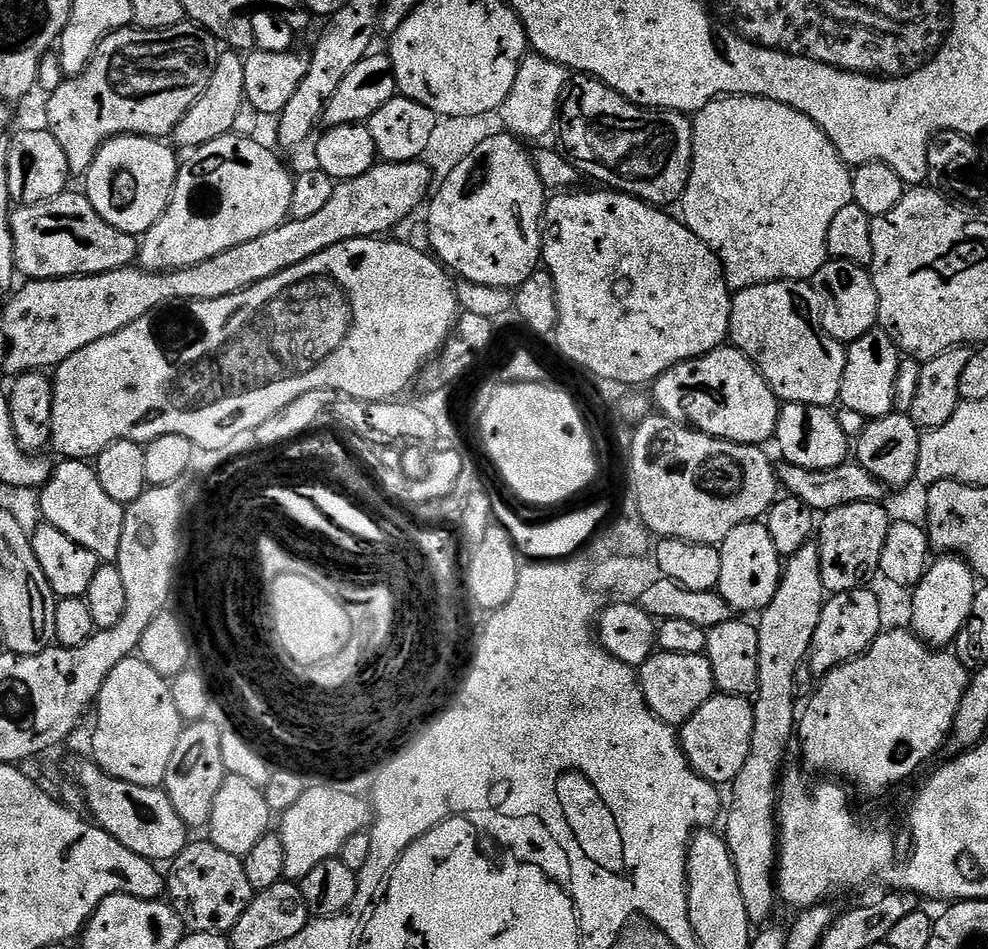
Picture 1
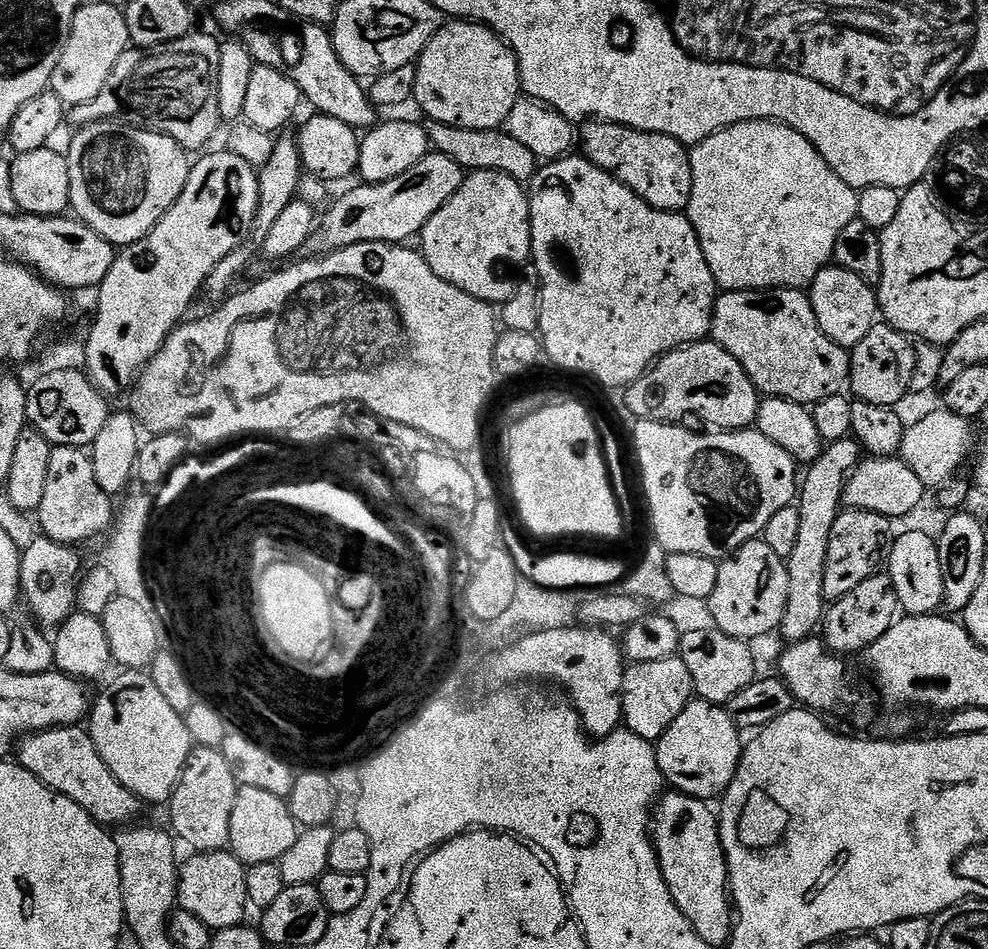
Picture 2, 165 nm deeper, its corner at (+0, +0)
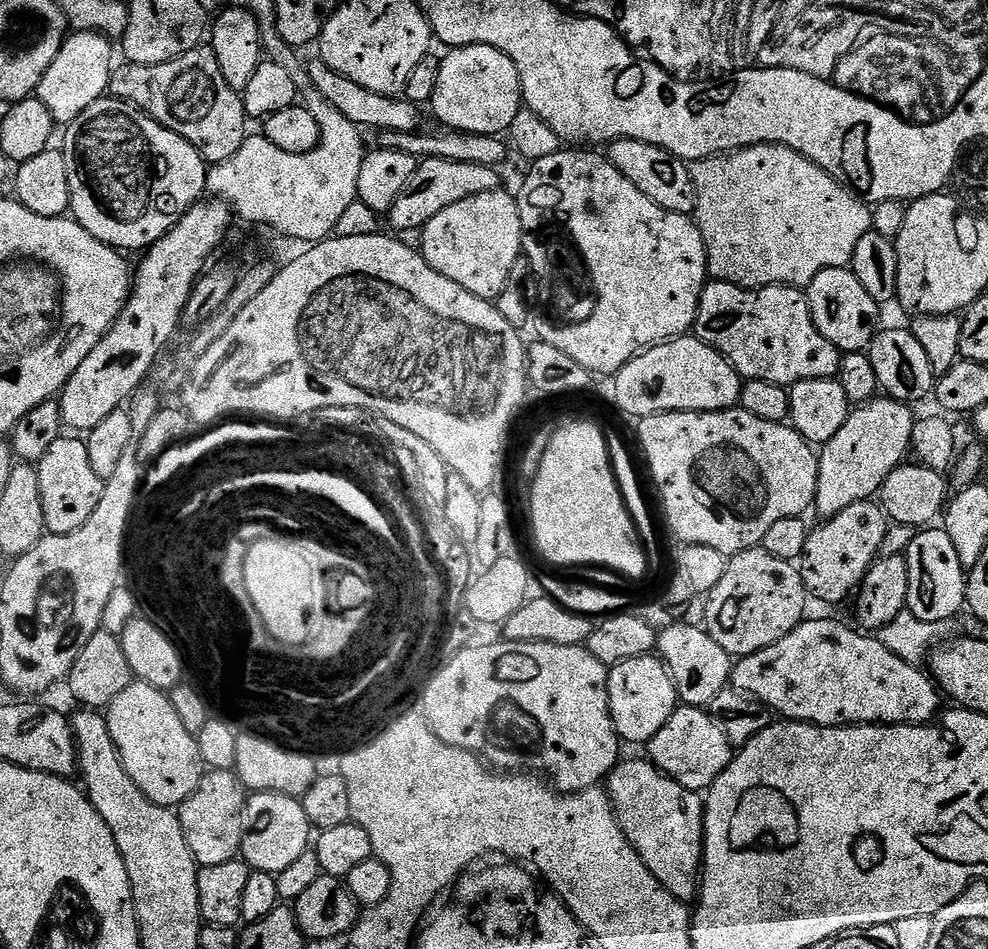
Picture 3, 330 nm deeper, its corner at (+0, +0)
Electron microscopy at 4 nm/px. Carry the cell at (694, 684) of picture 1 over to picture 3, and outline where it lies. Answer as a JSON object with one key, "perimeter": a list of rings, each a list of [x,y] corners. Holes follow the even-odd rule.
{"perimeter":[[[659,655],[630,658],[611,665],[608,670],[608,701],[610,714],[621,741],[647,745],[666,726],[678,707],[676,687]]]}

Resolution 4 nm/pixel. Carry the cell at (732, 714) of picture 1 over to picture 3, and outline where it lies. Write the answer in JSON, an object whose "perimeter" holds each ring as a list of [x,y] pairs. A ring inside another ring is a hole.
{"perimeter":[[[687,706],[677,707],[675,714],[666,722],[666,726],[662,726],[662,730],[658,730],[658,734],[654,734],[654,738],[648,741],[646,751],[647,759],[656,765],[659,772],[665,772],[667,776],[674,778],[674,782],[686,786],[691,792],[698,793],[711,788],[713,782],[727,770],[734,755],[732,743],[728,741],[726,734],[722,734],[722,730],[718,730],[714,718],[710,718],[703,708]]]}

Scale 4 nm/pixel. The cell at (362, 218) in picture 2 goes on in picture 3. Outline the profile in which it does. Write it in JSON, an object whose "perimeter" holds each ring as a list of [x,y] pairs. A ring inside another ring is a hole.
{"perimeter":[[[421,159],[416,165],[416,172],[406,182],[402,194],[394,202],[390,219],[394,229],[406,231],[415,227],[423,228],[434,218],[434,214],[442,214],[446,206],[454,206],[454,202],[462,202],[462,198],[474,198],[474,194],[495,192],[501,187],[499,171],[481,164],[470,162],[454,162],[453,160]]]}

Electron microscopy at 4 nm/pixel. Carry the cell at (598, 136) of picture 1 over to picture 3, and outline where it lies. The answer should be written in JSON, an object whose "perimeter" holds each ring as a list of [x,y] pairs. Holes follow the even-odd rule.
{"perimeter":[[[614,140],[606,155],[622,175],[630,178],[630,182],[634,182],[634,186],[638,186],[638,190],[642,190],[642,194],[650,198],[650,202],[683,216],[695,213],[696,187],[691,167],[685,161],[650,142],[637,140]]]}

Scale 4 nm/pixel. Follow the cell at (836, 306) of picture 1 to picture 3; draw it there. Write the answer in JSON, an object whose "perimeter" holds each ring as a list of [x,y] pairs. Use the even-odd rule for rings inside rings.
{"perimeter":[[[851,267],[822,270],[822,274],[808,284],[806,295],[814,326],[841,353],[867,350],[877,332],[881,331],[881,305],[876,304],[870,294],[866,294],[866,289],[862,282],[858,282]]]}

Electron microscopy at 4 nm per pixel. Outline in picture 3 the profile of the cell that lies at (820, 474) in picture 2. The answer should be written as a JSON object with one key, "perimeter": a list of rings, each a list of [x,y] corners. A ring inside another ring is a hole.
{"perimeter":[[[873,398],[853,407],[846,426],[819,449],[818,486],[814,512],[820,518],[842,514],[846,506],[871,500],[890,478],[894,469],[905,463],[912,446],[912,431],[916,425],[913,409],[900,400]]]}

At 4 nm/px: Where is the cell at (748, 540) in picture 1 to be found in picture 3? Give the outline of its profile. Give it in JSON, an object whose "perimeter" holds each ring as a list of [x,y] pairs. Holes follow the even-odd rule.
{"perimeter":[[[757,546],[729,559],[722,582],[707,593],[703,627],[729,656],[749,656],[786,638],[786,634],[805,619],[807,604],[810,604],[810,597],[804,589],[799,567],[782,558],[774,558],[774,554]]]}

